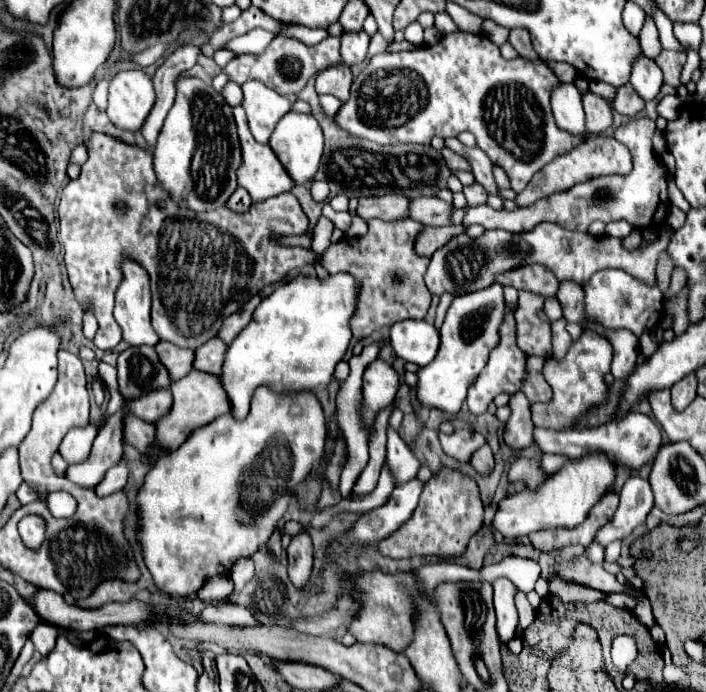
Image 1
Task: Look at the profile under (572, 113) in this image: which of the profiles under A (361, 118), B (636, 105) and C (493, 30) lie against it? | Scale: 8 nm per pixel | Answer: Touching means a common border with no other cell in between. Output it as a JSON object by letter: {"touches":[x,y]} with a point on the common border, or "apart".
{"A":{"touches":[554,118]},"B":"apart","C":"apart"}

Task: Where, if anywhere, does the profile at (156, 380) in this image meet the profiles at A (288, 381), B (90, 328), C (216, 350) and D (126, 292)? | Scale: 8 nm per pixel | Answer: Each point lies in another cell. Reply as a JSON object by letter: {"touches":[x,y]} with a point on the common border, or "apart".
{"A":"apart","B":"apart","C":"apart","D":{"touches":[142,345]}}

